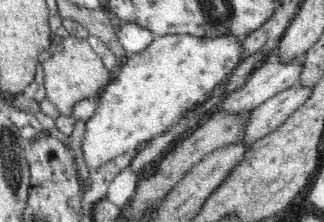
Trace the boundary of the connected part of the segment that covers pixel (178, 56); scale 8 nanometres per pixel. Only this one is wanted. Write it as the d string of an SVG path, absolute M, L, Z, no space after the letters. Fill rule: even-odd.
M171 33L171 35L163 35L163 37L155 36L153 42L149 43L143 51L139 53L129 54L125 62L120 63L119 67L116 69L116 72L113 76L113 81L101 91L101 94L96 99L97 108L94 112L94 115L86 121L86 130L84 133L85 139L83 139L82 147L83 149L83 159L88 167L88 169L97 169L101 167L103 163L119 157L119 155L129 155L135 156L137 147L143 145L146 141L151 141L153 138L156 138L159 134L162 134L164 131L167 131L185 112L189 110L192 105L195 105L198 101L202 100L206 94L208 94L213 88L216 88L217 85L220 85L231 72L239 66L242 59L242 41L243 39L236 39L228 33L223 33L219 37L197 37L196 35L179 35L178 33Z

